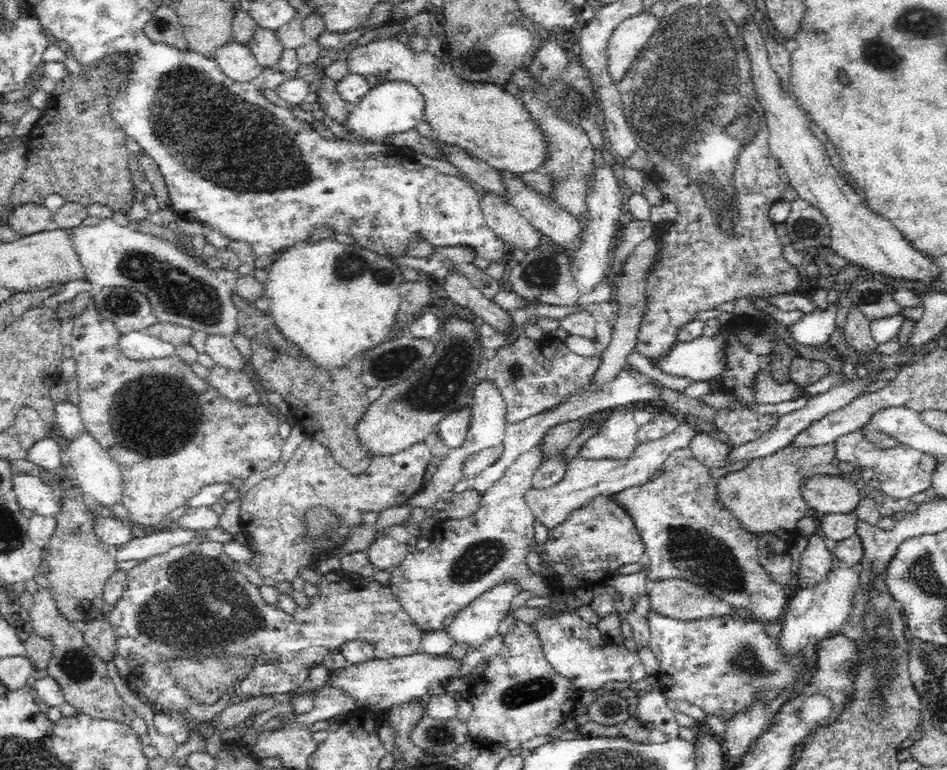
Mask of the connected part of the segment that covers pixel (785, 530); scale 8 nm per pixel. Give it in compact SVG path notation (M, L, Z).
M835 442L805 447L788 445L772 454L753 458L743 469L718 478L719 495L724 505L730 507L742 521L744 529L758 535L770 531L792 545L797 536L796 524L806 516L809 508L808 501L801 493L802 484L806 477L816 474L841 475L834 458Z

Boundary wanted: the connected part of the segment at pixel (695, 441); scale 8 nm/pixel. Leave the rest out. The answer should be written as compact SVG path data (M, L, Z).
M698 433L688 444L696 460L703 462L710 468L722 468L729 462L730 452L733 450L726 442L716 440L707 433Z

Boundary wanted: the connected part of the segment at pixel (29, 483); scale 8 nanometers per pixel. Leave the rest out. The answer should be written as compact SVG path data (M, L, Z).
M14 472L12 490L20 506L34 515L55 518L62 512L62 497L54 493L45 476Z

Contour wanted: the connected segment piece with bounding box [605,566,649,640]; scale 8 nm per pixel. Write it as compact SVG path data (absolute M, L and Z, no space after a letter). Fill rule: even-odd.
M644 566L642 570L637 573L622 576L622 574L615 574L609 576L605 580L605 585L613 586L616 591L620 592L621 599L618 601L616 613L620 618L621 632L624 638L632 639L633 630L630 625L626 623L626 614L632 610L632 606L636 604L636 599L640 595L649 592L648 590L648 566Z

